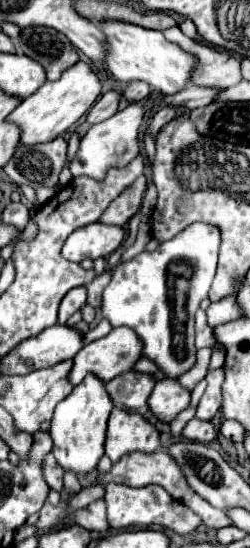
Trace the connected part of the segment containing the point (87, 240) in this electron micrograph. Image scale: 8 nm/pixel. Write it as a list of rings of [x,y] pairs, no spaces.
[[[103,222],[87,224],[75,230],[63,244],[63,258],[71,262],[81,262],[85,258],[109,256],[125,240],[125,230],[119,226],[107,226]]]

